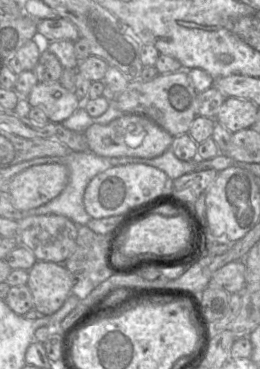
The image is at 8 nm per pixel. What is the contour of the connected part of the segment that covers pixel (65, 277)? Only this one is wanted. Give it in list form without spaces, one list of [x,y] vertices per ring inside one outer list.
[[[36,261],[28,271],[27,286],[33,297],[33,308],[41,316],[58,311],[73,287],[73,276],[64,264]]]

